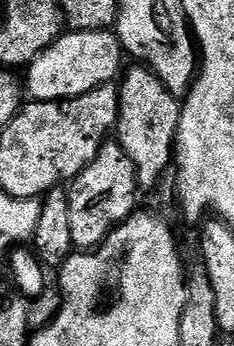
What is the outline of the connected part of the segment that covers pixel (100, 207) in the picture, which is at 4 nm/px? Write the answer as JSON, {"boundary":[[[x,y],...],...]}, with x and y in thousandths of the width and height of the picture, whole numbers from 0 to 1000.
{"boundary":[[[457,410],[406,457],[316,514],[286,543],[303,630],[303,699],[316,720],[393,723],[449,697],[453,682],[521,647],[590,598],[594,540],[581,486],[496,410]]]}

